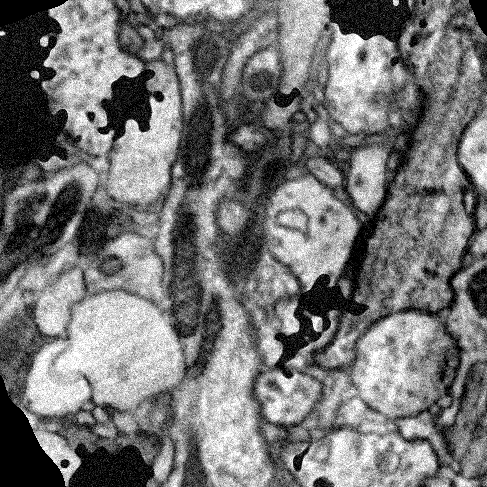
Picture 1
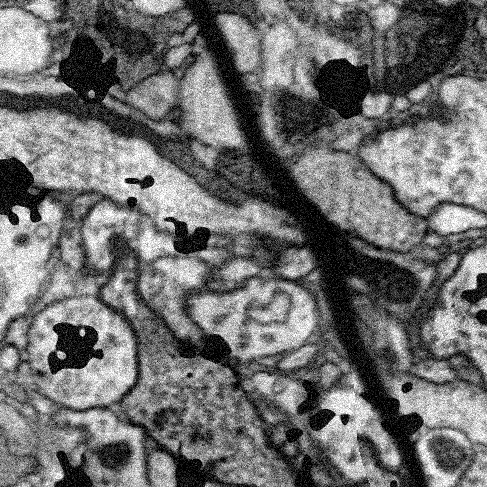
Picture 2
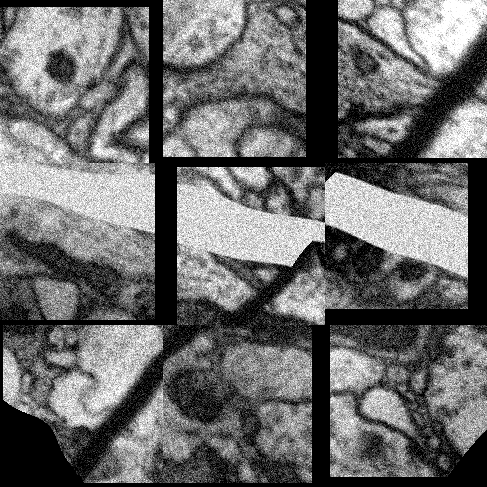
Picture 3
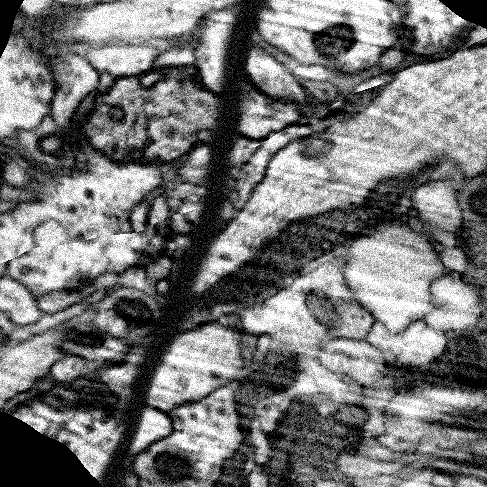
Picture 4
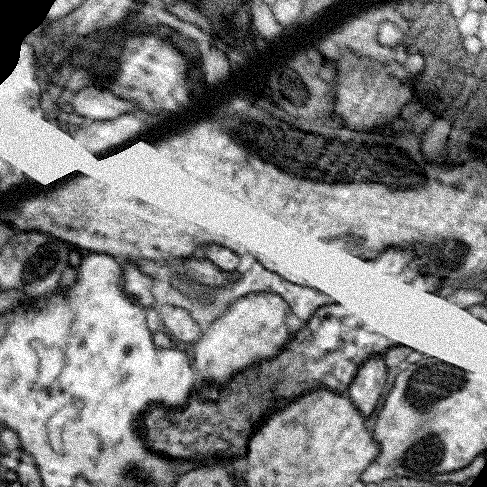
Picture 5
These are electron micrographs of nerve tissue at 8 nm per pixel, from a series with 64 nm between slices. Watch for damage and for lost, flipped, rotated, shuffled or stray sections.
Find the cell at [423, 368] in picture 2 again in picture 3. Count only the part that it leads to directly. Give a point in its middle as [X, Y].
[455, 290]

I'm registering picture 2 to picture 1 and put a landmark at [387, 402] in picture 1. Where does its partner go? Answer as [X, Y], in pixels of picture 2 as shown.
[55, 317]

